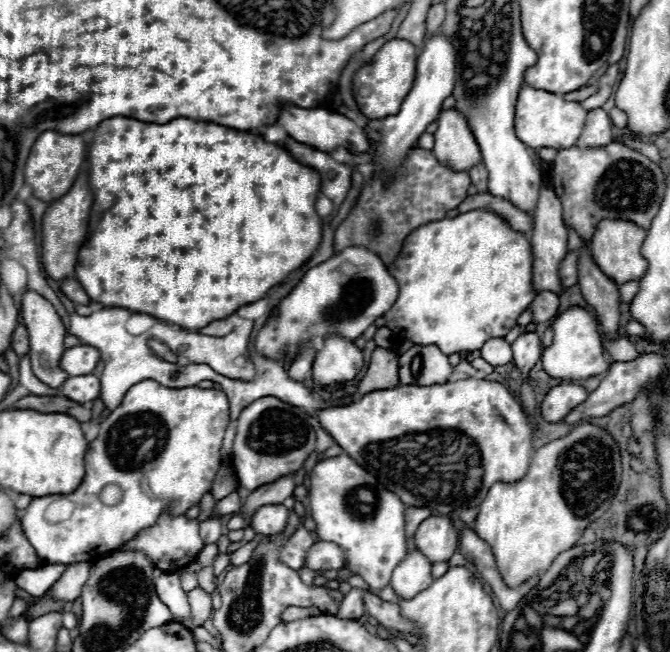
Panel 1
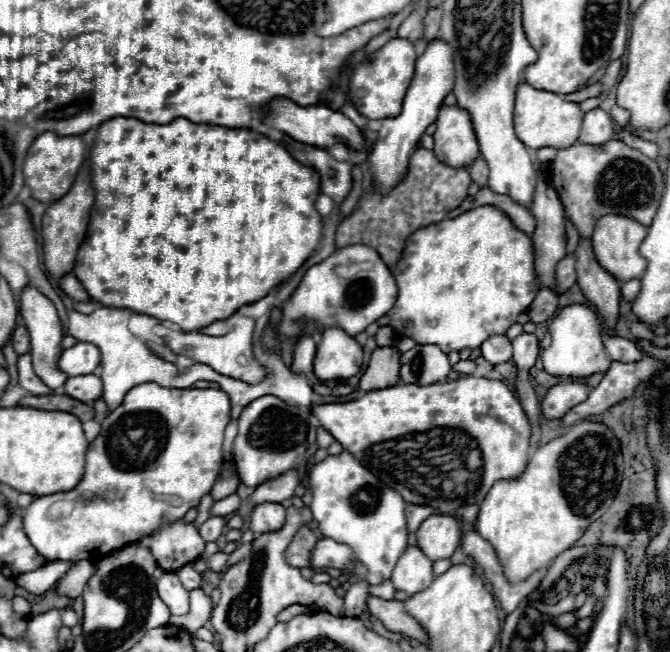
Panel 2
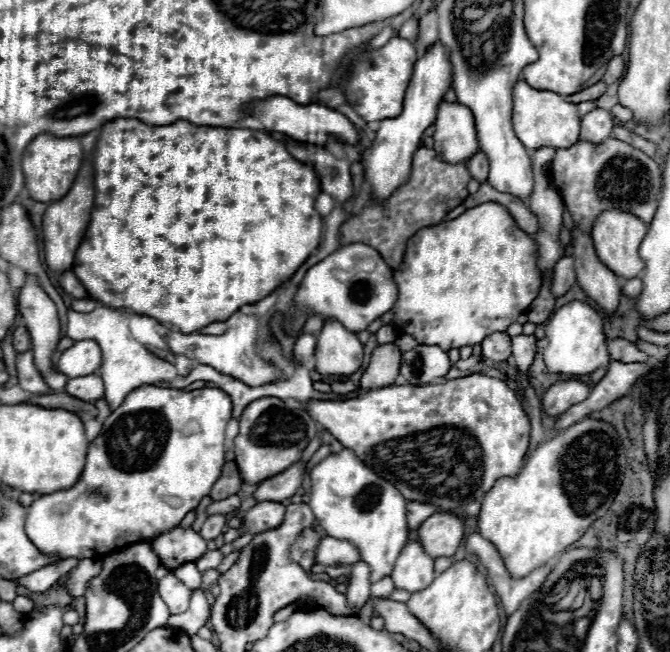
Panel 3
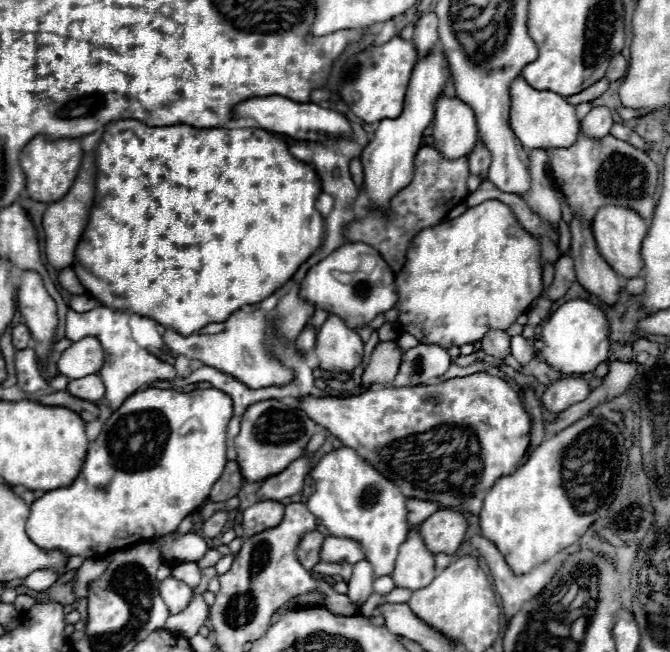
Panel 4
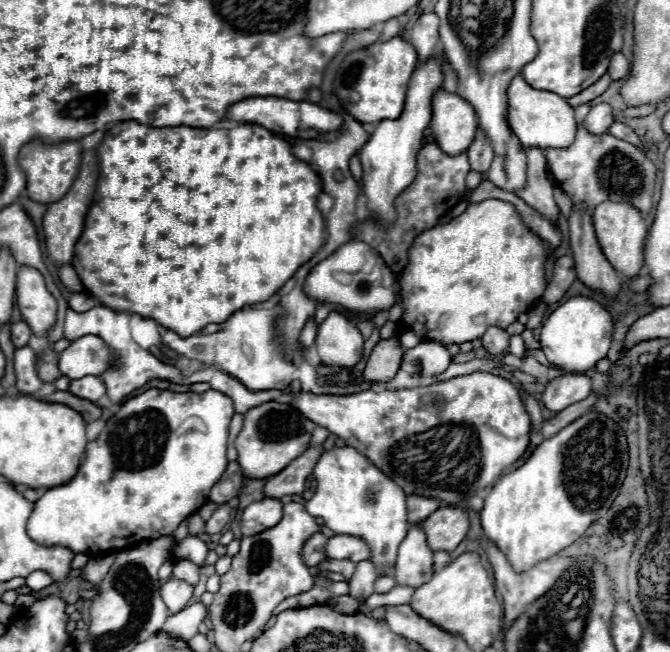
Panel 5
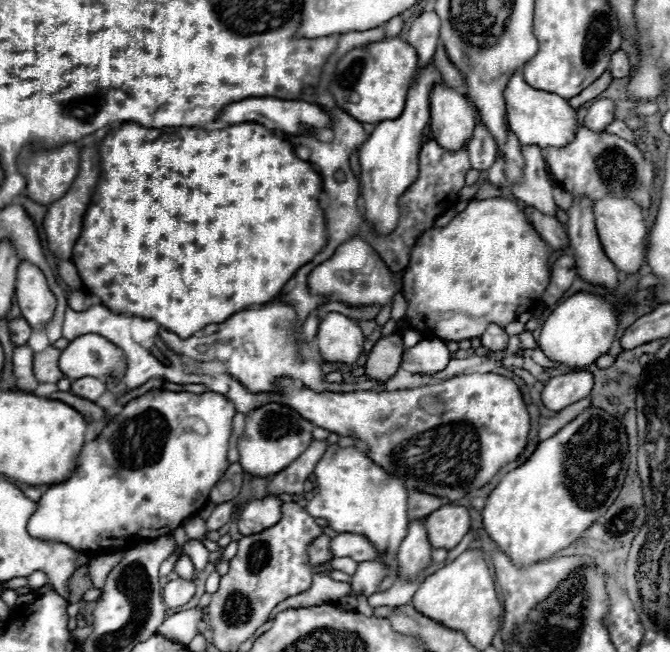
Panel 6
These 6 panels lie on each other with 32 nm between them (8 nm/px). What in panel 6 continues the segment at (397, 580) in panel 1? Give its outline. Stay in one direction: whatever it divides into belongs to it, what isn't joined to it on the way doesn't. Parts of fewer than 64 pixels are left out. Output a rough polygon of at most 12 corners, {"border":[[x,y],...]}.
{"border":[[410,520],[398,548],[398,576],[432,562],[424,520]]}

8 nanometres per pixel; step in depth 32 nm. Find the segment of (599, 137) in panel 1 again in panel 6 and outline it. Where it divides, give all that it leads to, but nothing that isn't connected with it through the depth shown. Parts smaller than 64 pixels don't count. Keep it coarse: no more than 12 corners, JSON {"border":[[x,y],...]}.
{"border":[[596,100],[584,118],[590,130],[604,130],[614,120],[614,102]]}

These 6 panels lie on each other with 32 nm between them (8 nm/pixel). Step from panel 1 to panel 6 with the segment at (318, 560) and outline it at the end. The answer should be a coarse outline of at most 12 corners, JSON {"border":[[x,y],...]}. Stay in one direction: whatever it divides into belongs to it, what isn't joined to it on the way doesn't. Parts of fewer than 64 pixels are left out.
{"border":[[364,534],[332,538],[336,558],[374,560],[378,550]]}

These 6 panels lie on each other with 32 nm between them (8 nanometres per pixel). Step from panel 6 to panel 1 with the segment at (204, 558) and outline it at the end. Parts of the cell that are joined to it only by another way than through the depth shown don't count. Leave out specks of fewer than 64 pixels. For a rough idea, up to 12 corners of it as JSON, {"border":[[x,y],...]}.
{"border":[[162,514],[158,526],[120,546],[142,550],[164,572],[194,562],[198,520]]}

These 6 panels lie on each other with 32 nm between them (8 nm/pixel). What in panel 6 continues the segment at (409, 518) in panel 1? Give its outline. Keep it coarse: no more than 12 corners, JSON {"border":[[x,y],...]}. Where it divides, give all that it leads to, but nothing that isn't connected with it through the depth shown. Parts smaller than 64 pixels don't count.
{"border":[[412,490],[408,518],[424,518],[442,506],[442,498]]}

